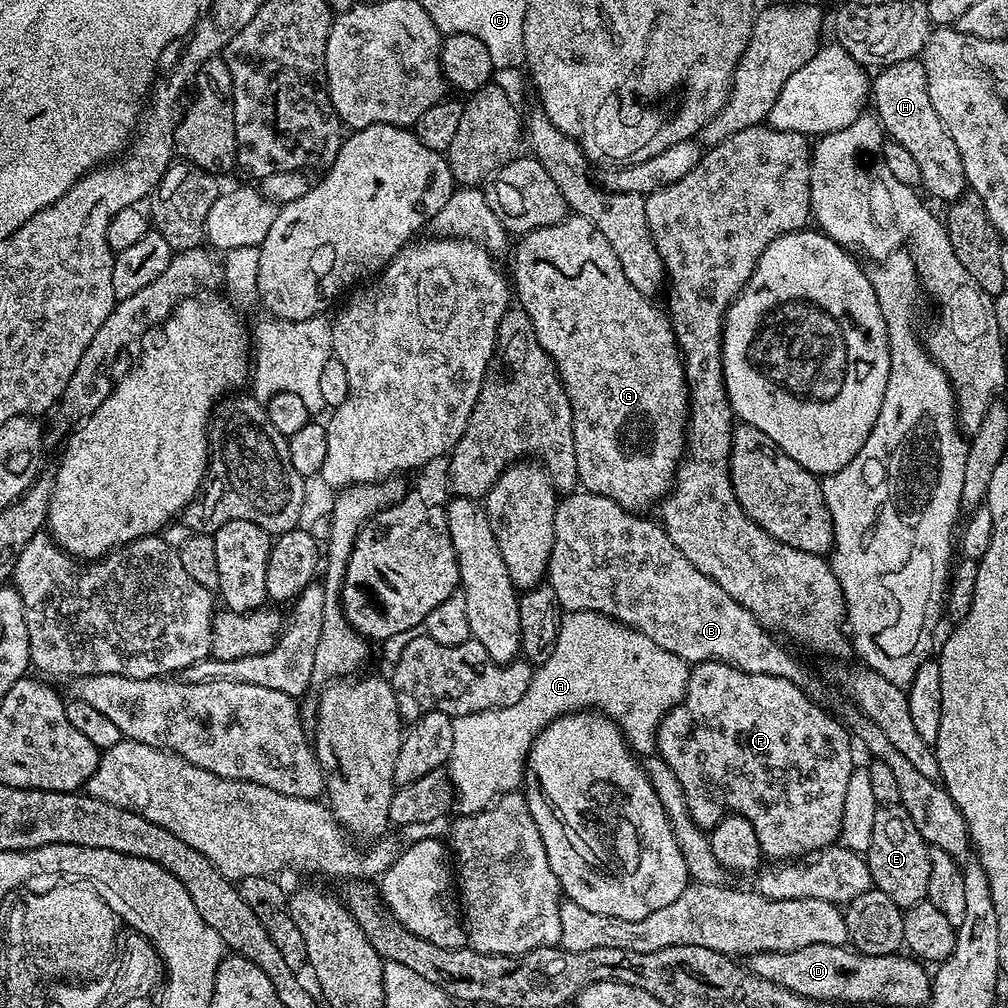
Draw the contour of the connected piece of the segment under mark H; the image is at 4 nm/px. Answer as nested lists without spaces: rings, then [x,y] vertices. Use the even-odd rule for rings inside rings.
[[[923,59],[894,62],[889,64],[887,68],[879,69],[870,84],[870,100],[871,103],[876,103],[874,112],[887,139],[893,140],[895,144],[906,146],[906,150],[914,157],[914,162],[918,162],[918,166],[922,169],[923,191],[928,191],[930,195],[944,200],[943,202],[960,199],[968,188],[966,170],[962,166],[962,154],[958,154],[958,146],[954,142],[954,138],[950,138],[942,118],[938,118],[938,110],[934,110],[934,102],[930,102],[928,79]]]

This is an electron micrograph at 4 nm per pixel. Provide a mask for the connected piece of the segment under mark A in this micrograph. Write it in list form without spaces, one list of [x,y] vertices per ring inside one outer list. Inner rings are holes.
[[[564,612],[560,618],[554,654],[550,654],[550,658],[546,658],[546,662],[533,671],[530,690],[522,694],[519,702],[514,702],[514,706],[502,706],[453,719],[454,750],[448,759],[446,771],[458,797],[459,811],[463,815],[473,816],[496,803],[505,792],[519,789],[530,760],[532,744],[538,734],[542,734],[550,721],[565,716],[567,712],[599,710],[618,725],[634,752],[641,757],[653,755],[660,719],[684,697],[689,671],[687,660],[678,658],[678,654],[670,654],[670,650],[662,650],[658,642],[650,642],[650,638],[646,638],[646,634],[637,628],[619,624],[600,612]]]

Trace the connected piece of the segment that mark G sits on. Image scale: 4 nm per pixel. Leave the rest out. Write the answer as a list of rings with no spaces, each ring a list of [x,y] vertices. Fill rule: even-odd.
[[[575,214],[564,217],[562,222],[554,226],[542,226],[533,232],[525,232],[515,241],[512,256],[511,279],[514,281],[514,296],[518,299],[519,307],[530,318],[534,334],[546,350],[546,354],[554,362],[556,373],[564,383],[568,401],[572,407],[572,433],[574,434],[574,454],[578,458],[579,487],[586,492],[593,492],[599,496],[610,498],[618,502],[627,512],[637,514],[647,513],[647,508],[655,509],[668,495],[672,481],[676,479],[676,470],[686,451],[686,429],[688,427],[688,380],[684,377],[684,361],[680,348],[676,345],[676,335],[672,329],[672,322],[663,311],[660,312],[652,305],[653,301],[643,292],[634,290],[630,282],[626,282],[626,274],[622,274],[622,262],[618,262],[618,254],[614,254],[610,242],[606,242],[602,230],[594,226],[586,218]]]

